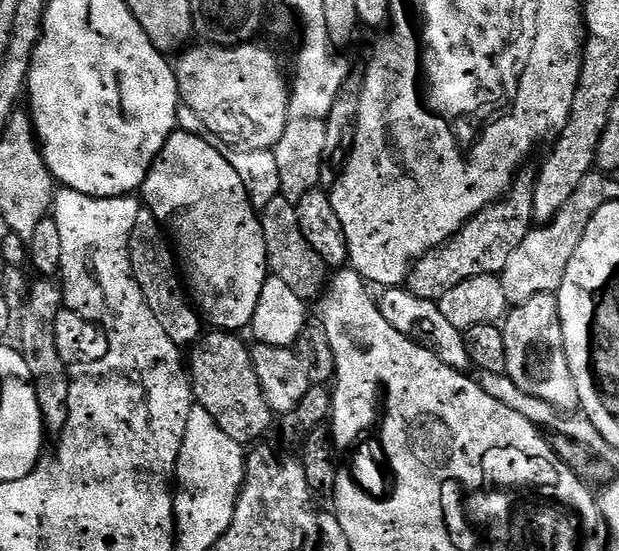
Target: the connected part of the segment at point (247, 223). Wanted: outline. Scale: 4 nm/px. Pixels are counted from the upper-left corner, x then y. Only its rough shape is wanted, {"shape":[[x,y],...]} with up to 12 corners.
{"shape":[[173,131],[142,188],[213,328],[251,328],[270,274],[227,154]]}

